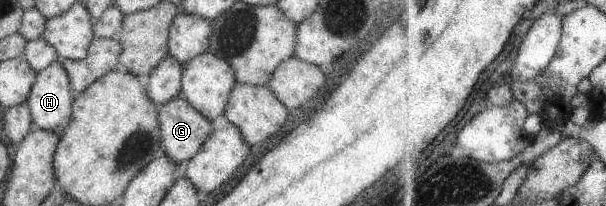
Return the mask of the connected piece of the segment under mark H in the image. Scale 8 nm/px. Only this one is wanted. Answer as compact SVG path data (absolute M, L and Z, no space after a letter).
M55 61L37 72L24 101L33 127L59 136L68 124L74 96L67 72L59 62Z

